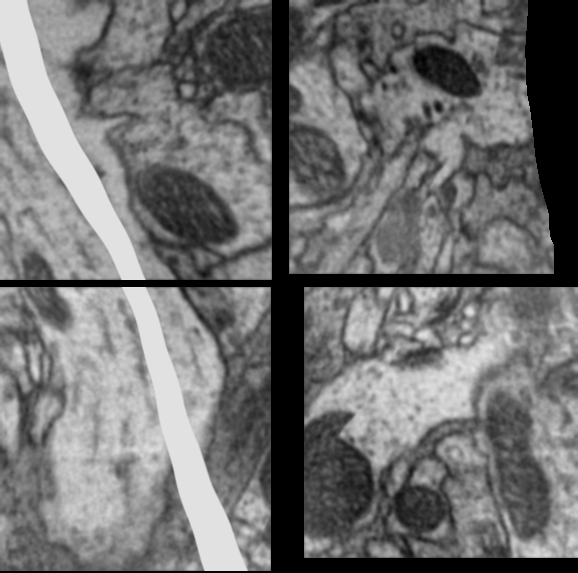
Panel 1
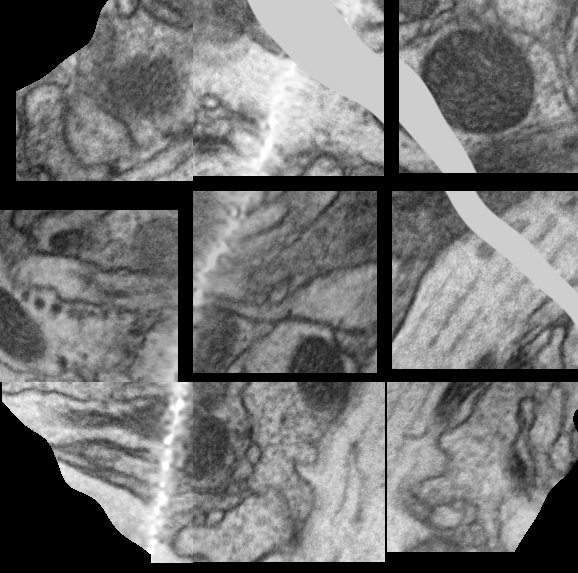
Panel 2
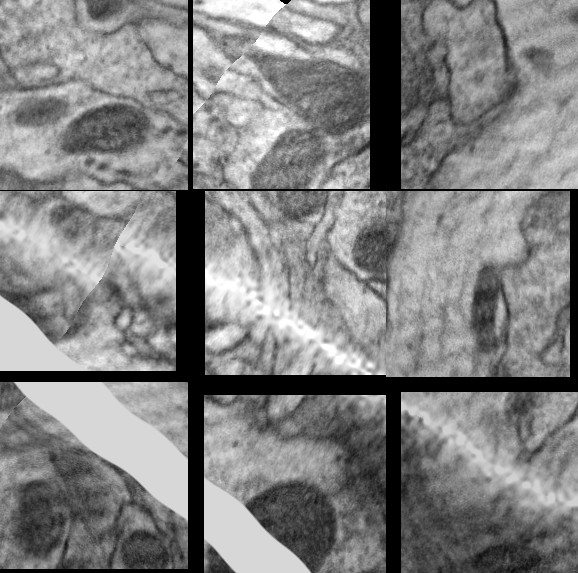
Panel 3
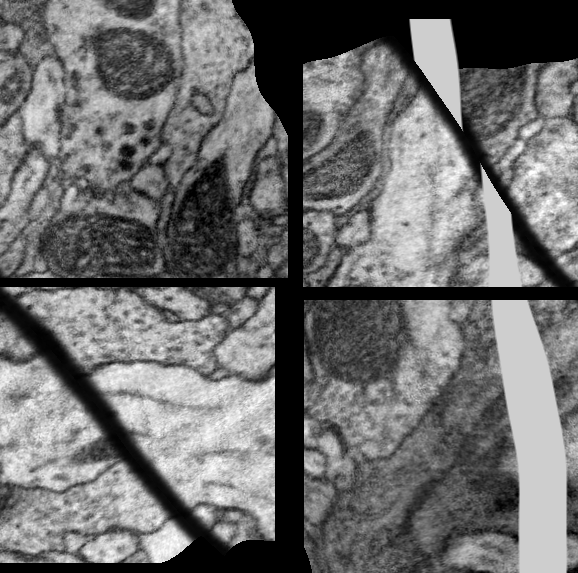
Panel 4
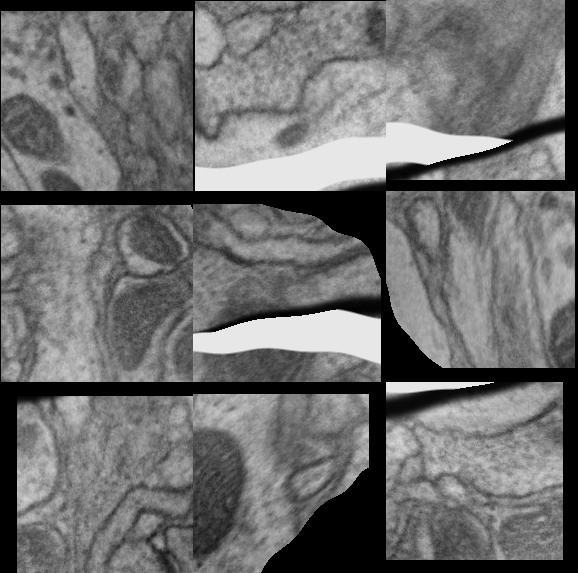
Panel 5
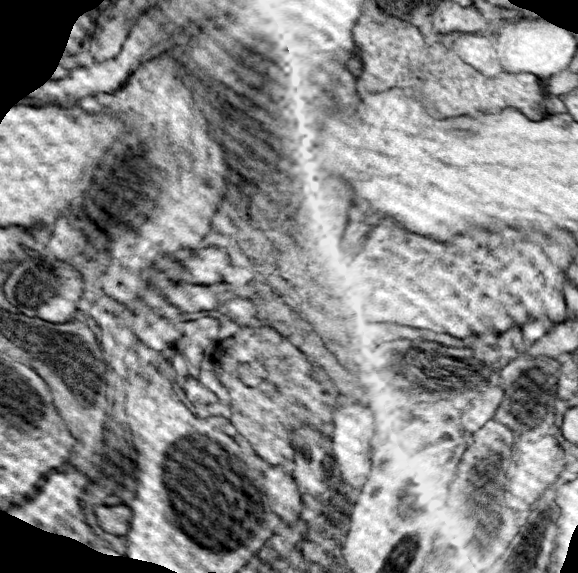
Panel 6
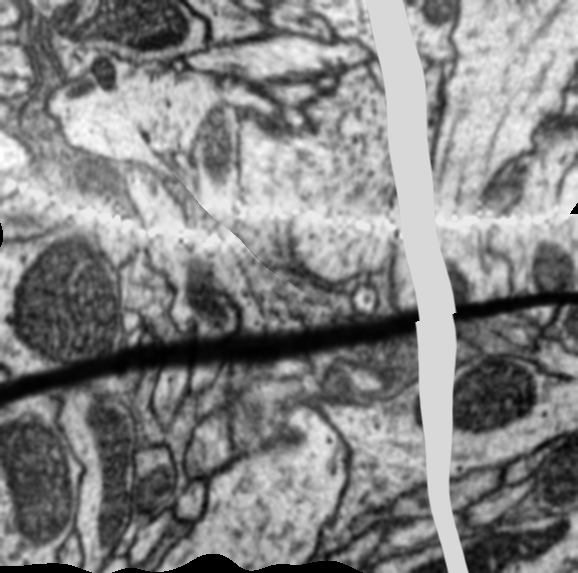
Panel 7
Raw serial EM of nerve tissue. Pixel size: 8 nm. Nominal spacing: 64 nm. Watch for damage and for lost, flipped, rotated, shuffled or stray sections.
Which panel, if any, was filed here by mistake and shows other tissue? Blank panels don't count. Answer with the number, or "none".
none

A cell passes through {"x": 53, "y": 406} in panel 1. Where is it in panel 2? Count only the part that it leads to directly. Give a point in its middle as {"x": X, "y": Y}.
{"x": 552, "y": 311}

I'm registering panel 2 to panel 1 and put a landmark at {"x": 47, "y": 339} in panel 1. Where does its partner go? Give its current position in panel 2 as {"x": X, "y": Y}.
{"x": 514, "y": 349}

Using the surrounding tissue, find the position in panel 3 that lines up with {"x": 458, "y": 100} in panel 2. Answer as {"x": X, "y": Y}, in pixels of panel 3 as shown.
{"x": 287, "y": 507}

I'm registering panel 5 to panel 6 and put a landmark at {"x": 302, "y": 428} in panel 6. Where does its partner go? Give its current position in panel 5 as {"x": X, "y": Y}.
{"x": 115, "y": 22}

